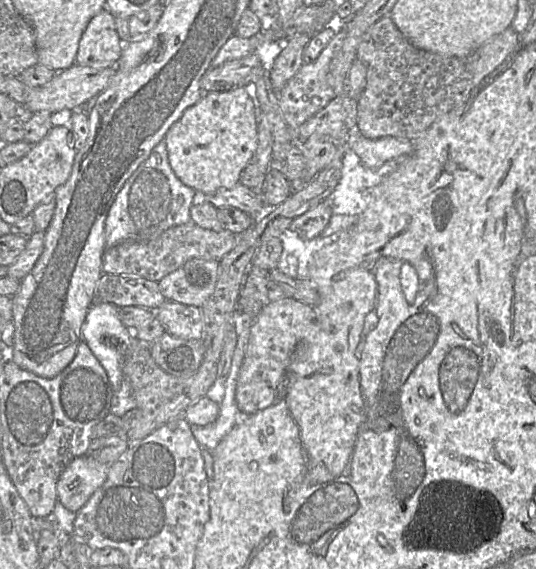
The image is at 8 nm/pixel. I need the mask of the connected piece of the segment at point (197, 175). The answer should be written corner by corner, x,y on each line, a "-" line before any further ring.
251,86
239,87
220,93
206,93
194,105
187,108
163,139
168,161
175,176
184,185
206,197
220,188
232,188
239,183
241,171
253,160
257,148
257,124
255,100

